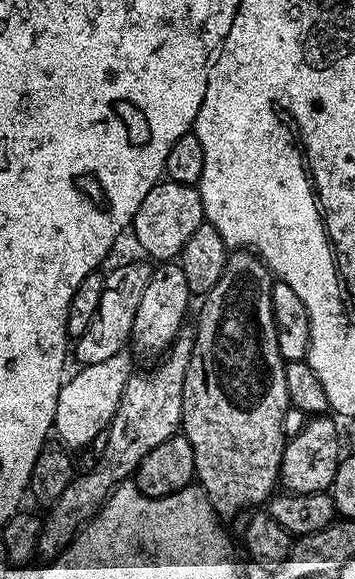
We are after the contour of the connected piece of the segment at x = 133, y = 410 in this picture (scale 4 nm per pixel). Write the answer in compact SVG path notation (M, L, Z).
M181 333L172 342L166 354L159 360L157 367L149 371L137 370L126 381L126 389L122 389L122 401L103 436L104 452L93 471L85 475L77 474L66 485L62 497L51 504L52 511L42 523L40 533L39 554L51 561L68 546L76 537L76 532L100 512L102 505L112 496L114 488L120 486L129 477L135 476L138 465L150 449L162 445L162 441L181 430L182 424L182 389L186 369L192 356L192 335Z

